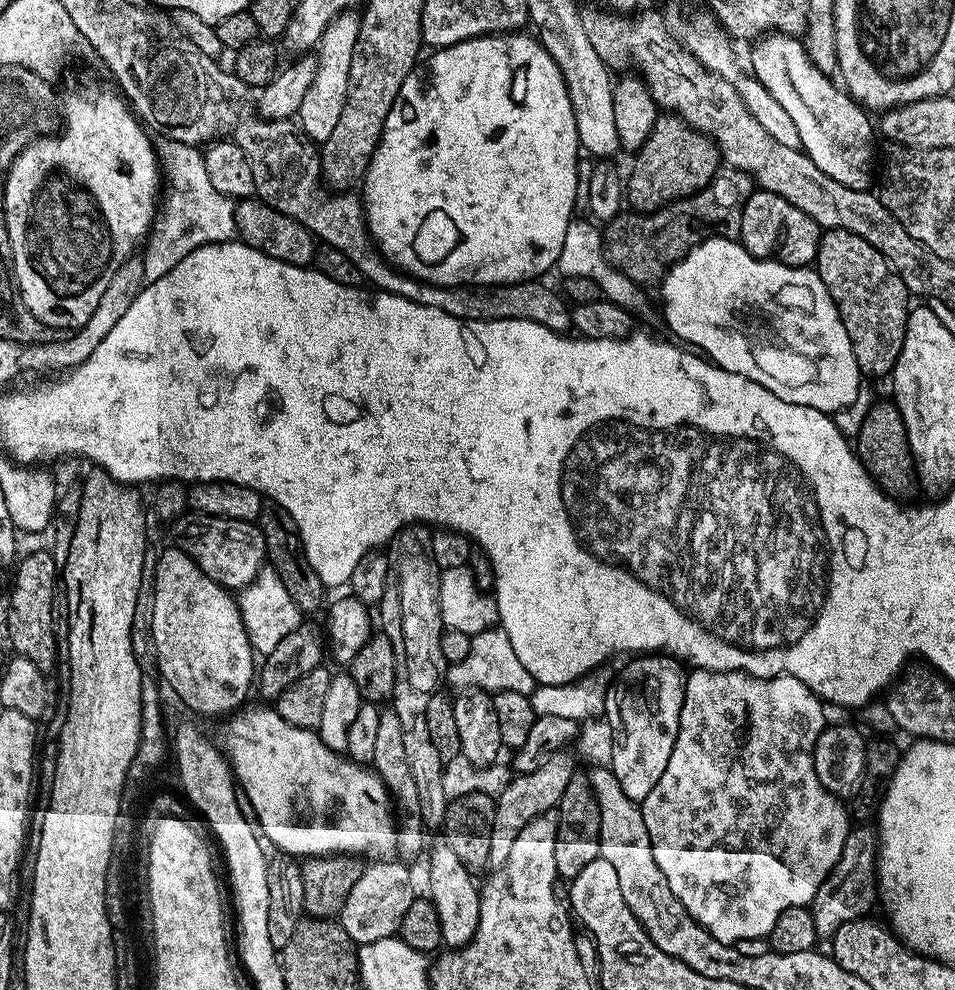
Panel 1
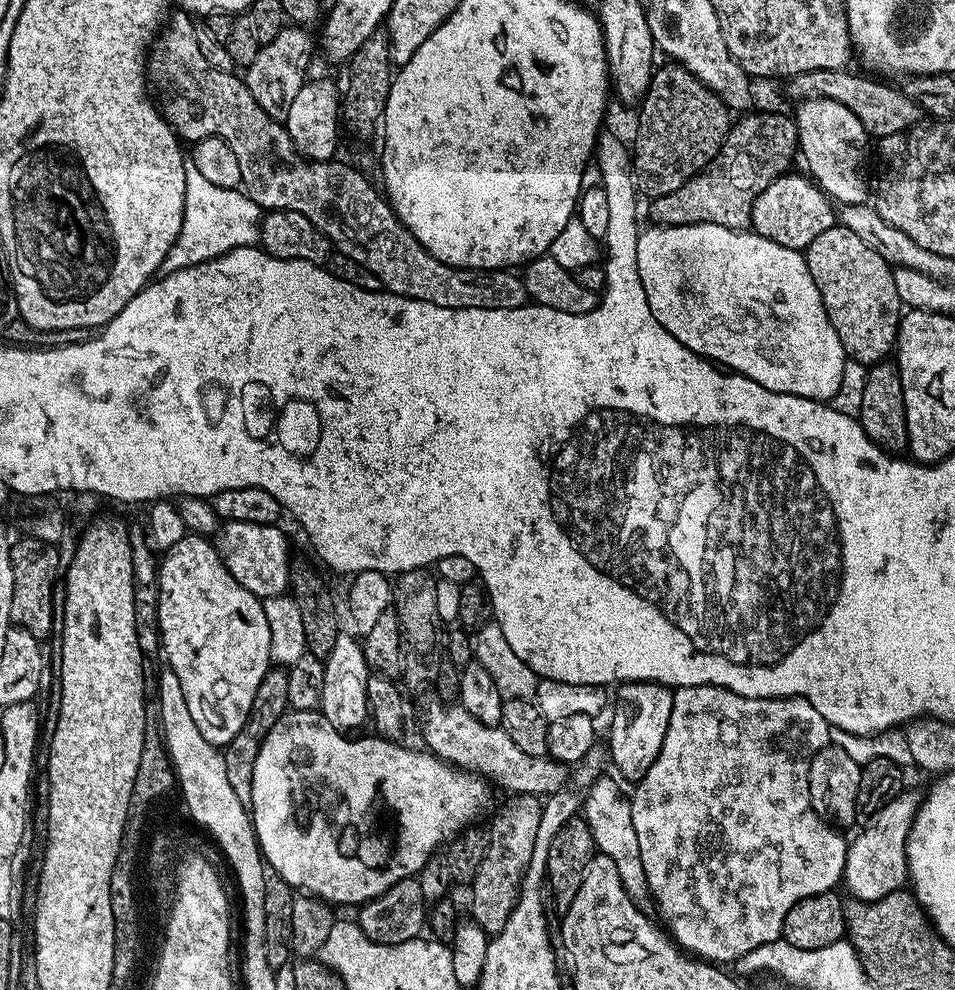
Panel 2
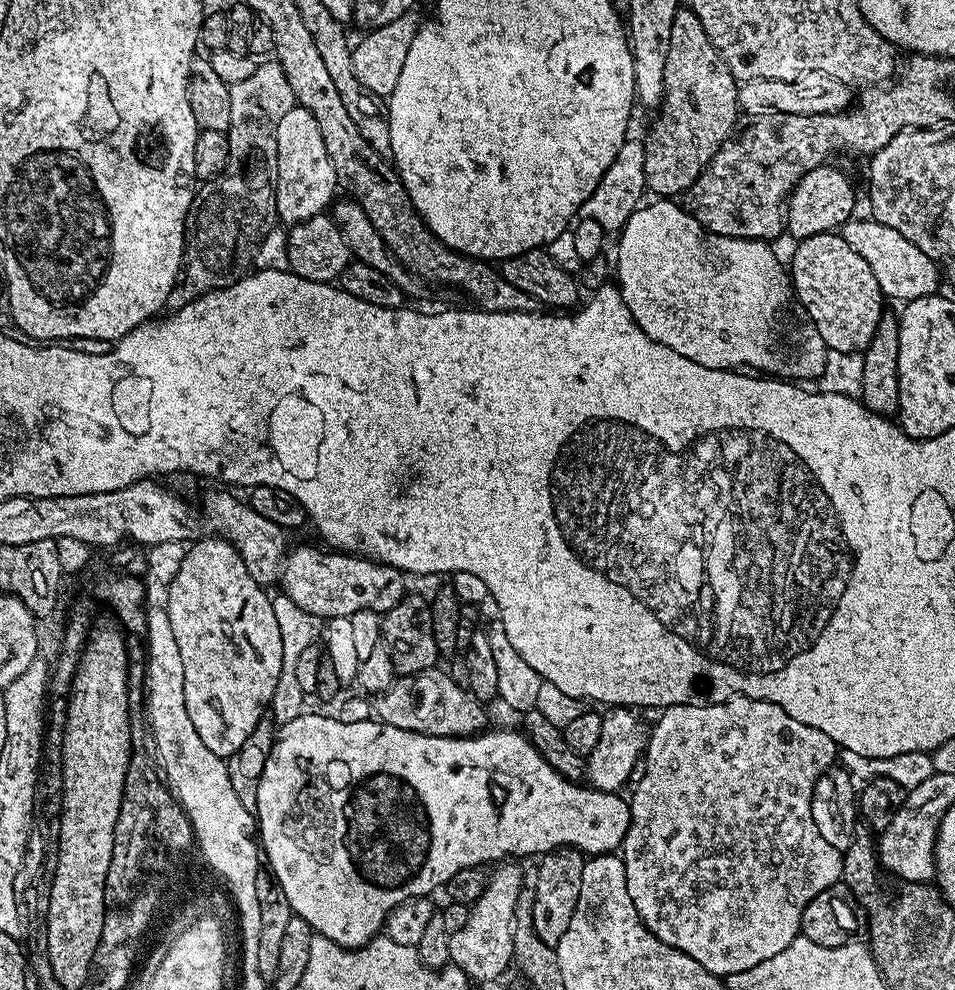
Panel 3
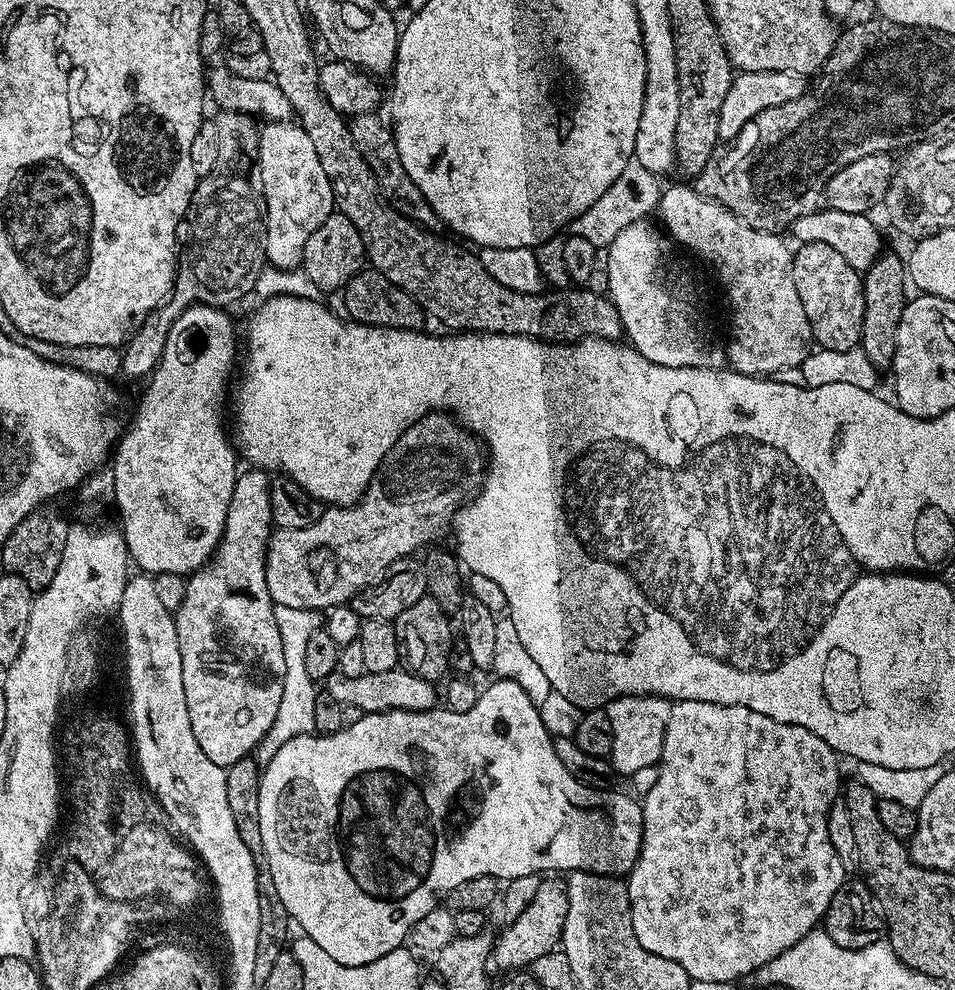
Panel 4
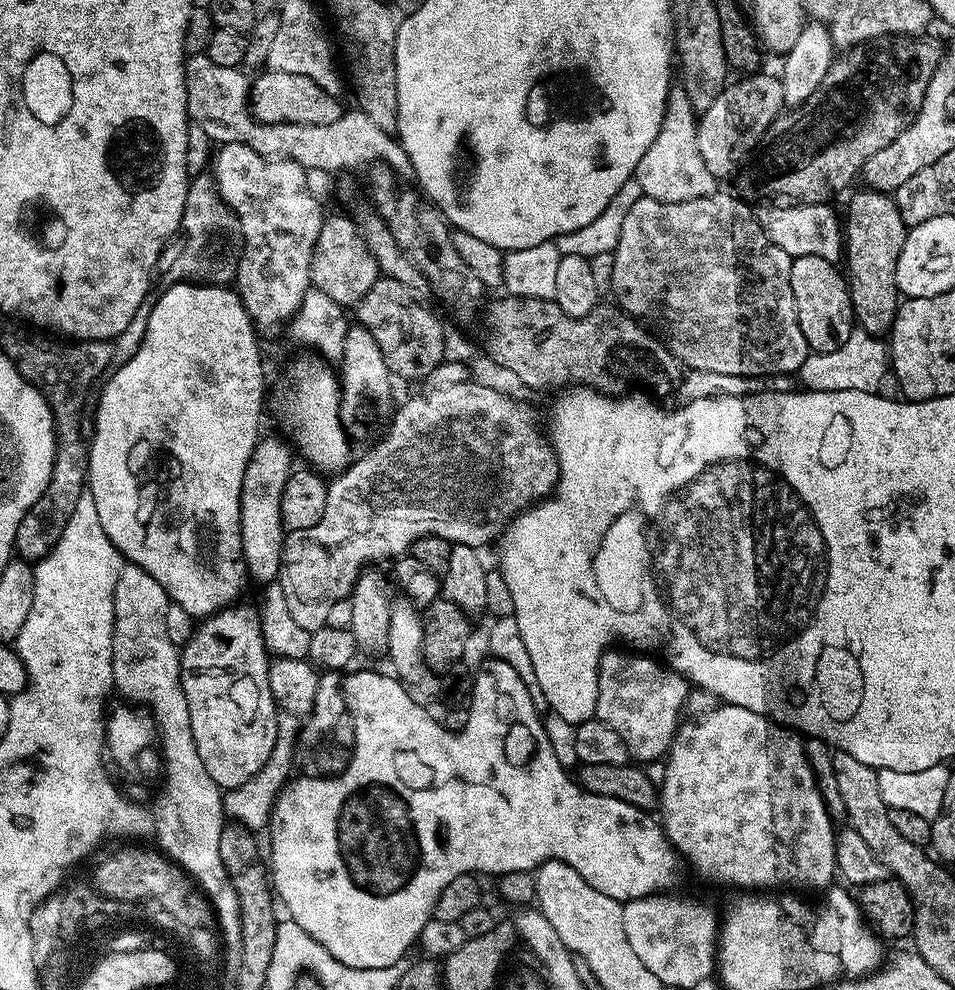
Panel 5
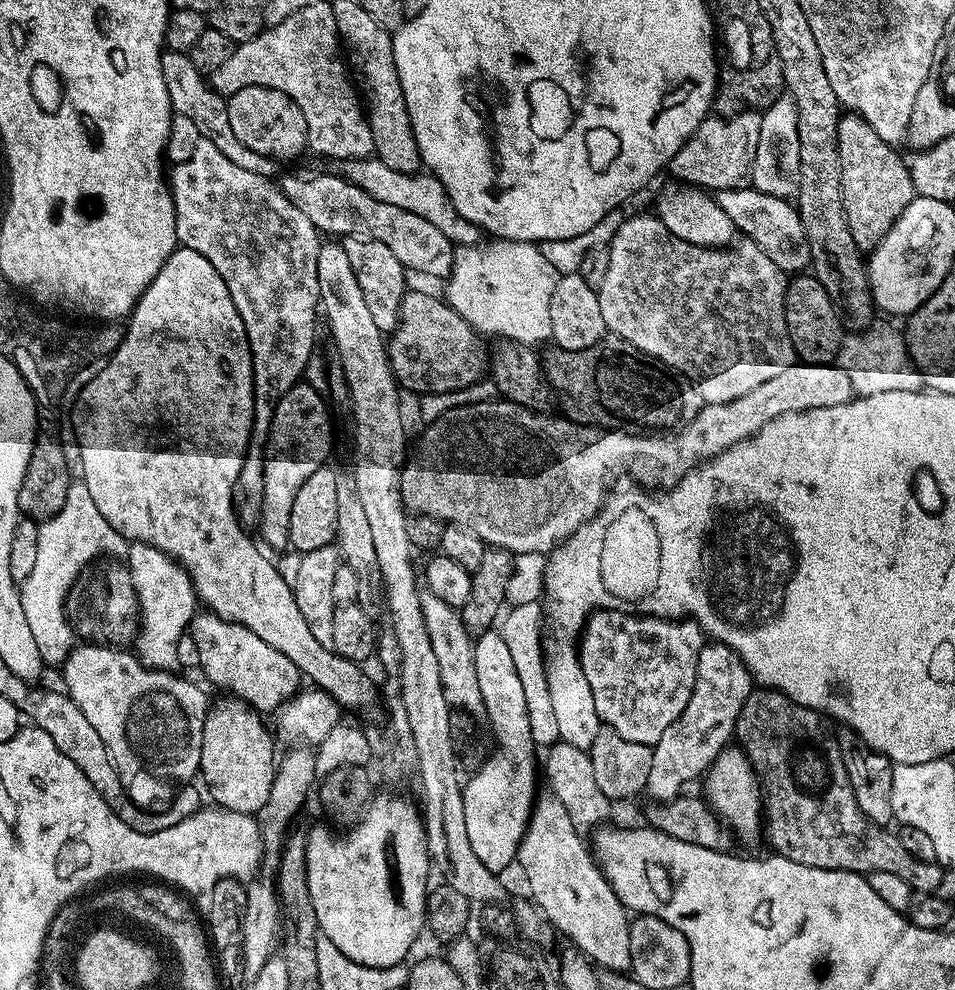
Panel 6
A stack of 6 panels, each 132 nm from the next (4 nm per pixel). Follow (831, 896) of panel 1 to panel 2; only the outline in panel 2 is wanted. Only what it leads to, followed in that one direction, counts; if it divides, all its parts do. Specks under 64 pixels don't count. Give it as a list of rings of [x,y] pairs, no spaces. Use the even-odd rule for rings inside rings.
[[[904,790],[899,796],[885,805],[856,837],[851,837],[846,866],[844,867],[843,887],[848,887],[847,895],[854,900],[877,900],[891,892],[899,892],[909,883],[908,878],[908,832],[920,809],[921,793]]]

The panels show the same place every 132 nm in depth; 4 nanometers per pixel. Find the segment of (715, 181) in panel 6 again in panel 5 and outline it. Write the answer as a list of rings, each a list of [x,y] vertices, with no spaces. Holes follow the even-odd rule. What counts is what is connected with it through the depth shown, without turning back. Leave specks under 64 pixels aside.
[[[748,74],[740,78],[737,84],[729,83],[714,99],[714,104],[699,113],[696,125],[698,151],[702,154],[702,162],[706,162],[706,170],[718,178],[732,178],[741,171],[750,153],[763,140],[765,130],[776,121],[785,107],[779,75],[760,75]]]

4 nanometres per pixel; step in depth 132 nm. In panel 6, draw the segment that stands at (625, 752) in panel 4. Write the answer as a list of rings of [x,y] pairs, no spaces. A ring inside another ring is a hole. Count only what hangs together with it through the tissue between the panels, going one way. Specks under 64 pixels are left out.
[[[614,608],[593,612],[578,637],[580,669],[586,674],[586,682],[590,682],[593,713],[630,742],[656,744],[658,738],[666,734],[666,726],[676,721],[682,710],[686,710],[686,702],[690,702],[698,670],[698,654],[705,643],[704,632],[691,618],[665,620],[663,616],[633,614]]]

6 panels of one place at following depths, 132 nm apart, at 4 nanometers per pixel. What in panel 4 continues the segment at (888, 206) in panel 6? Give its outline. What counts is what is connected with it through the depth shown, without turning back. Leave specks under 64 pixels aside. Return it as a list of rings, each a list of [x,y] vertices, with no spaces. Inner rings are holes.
[[[881,254],[867,272],[863,273],[864,281],[864,317],[859,347],[870,358],[878,370],[891,369],[894,362],[894,350],[898,350],[898,322],[902,322],[902,310],[906,303],[904,280],[906,284],[906,264],[896,256]]]

